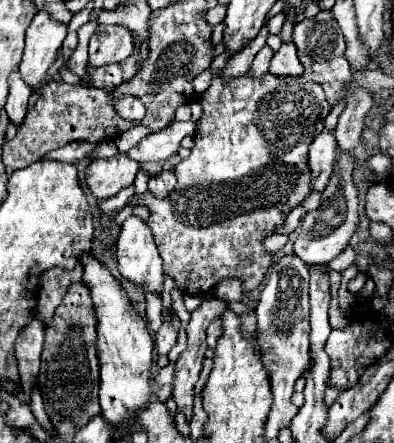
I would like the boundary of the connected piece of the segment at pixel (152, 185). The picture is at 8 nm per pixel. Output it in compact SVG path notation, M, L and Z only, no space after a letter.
M162 171L160 175L156 175L156 177L152 177L152 179L148 181L150 193L152 193L154 197L158 197L158 199L168 197L170 191L174 189L174 185L176 185L176 177L174 177L172 171Z

